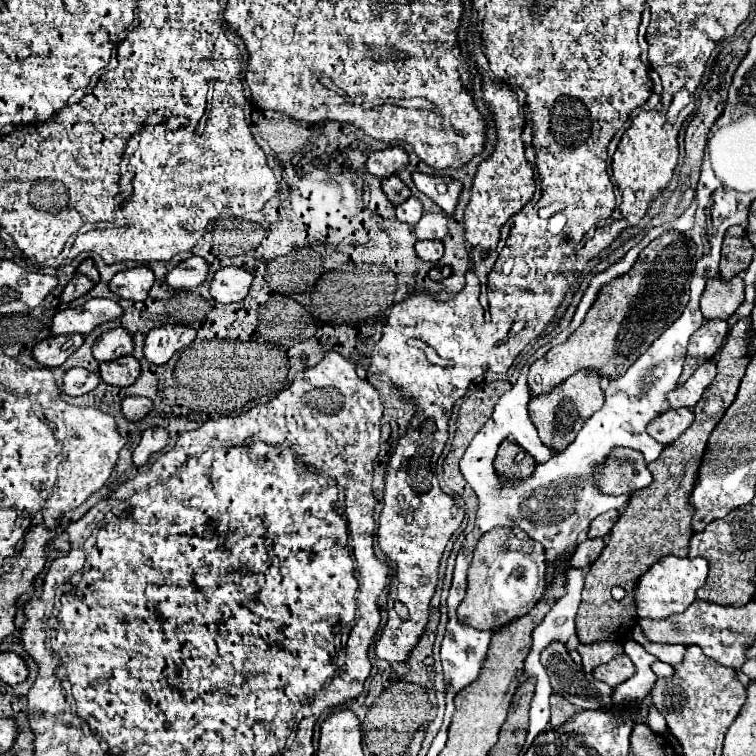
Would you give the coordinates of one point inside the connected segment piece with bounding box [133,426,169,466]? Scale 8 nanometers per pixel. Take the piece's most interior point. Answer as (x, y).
(153, 440)

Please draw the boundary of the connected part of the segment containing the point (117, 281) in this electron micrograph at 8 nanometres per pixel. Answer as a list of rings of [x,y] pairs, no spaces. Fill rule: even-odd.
[[[137,266],[137,268],[115,274],[113,280],[109,282],[109,288],[123,300],[139,302],[149,296],[153,282],[155,282],[153,272],[147,266]]]

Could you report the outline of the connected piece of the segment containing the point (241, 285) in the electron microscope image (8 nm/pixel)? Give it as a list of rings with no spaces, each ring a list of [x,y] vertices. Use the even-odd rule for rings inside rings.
[[[235,266],[221,268],[211,282],[211,296],[221,304],[241,302],[249,294],[251,282],[253,282],[251,272],[243,268]]]

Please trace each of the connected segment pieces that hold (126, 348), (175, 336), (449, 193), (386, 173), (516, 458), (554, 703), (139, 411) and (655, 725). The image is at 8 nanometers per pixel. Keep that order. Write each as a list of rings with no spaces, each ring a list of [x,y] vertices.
[[[125,328],[107,330],[93,346],[93,356],[99,362],[111,362],[129,354],[133,354],[133,338]]]
[[[165,324],[163,328],[155,328],[147,334],[145,340],[145,356],[149,362],[161,366],[171,360],[171,356],[189,346],[195,340],[197,332],[189,326],[179,324]]]
[[[415,172],[413,174],[413,182],[415,182],[417,190],[421,190],[435,204],[439,204],[447,216],[455,214],[455,208],[457,208],[457,202],[459,202],[459,194],[463,190],[463,184],[459,180]]]
[[[387,148],[373,152],[367,160],[367,170],[377,178],[389,178],[409,164],[409,154],[403,148]]]
[[[507,440],[499,446],[495,458],[495,472],[499,480],[525,480],[533,474],[533,470],[535,470],[535,460],[523,448]]]
[[[559,694],[551,696],[551,726],[553,726],[553,730],[559,730],[577,712],[579,710],[573,704],[569,704],[563,696],[559,696]]]
[[[135,396],[125,398],[121,406],[123,406],[125,418],[127,418],[127,420],[133,420],[133,422],[145,418],[145,416],[155,408],[149,398],[135,398]]]
[[[651,706],[651,716],[649,716],[649,720],[647,720],[647,726],[651,726],[651,730],[657,732],[657,734],[661,734],[661,732],[667,730],[667,724],[665,724],[663,716],[659,716],[659,712],[655,712],[653,706]]]

